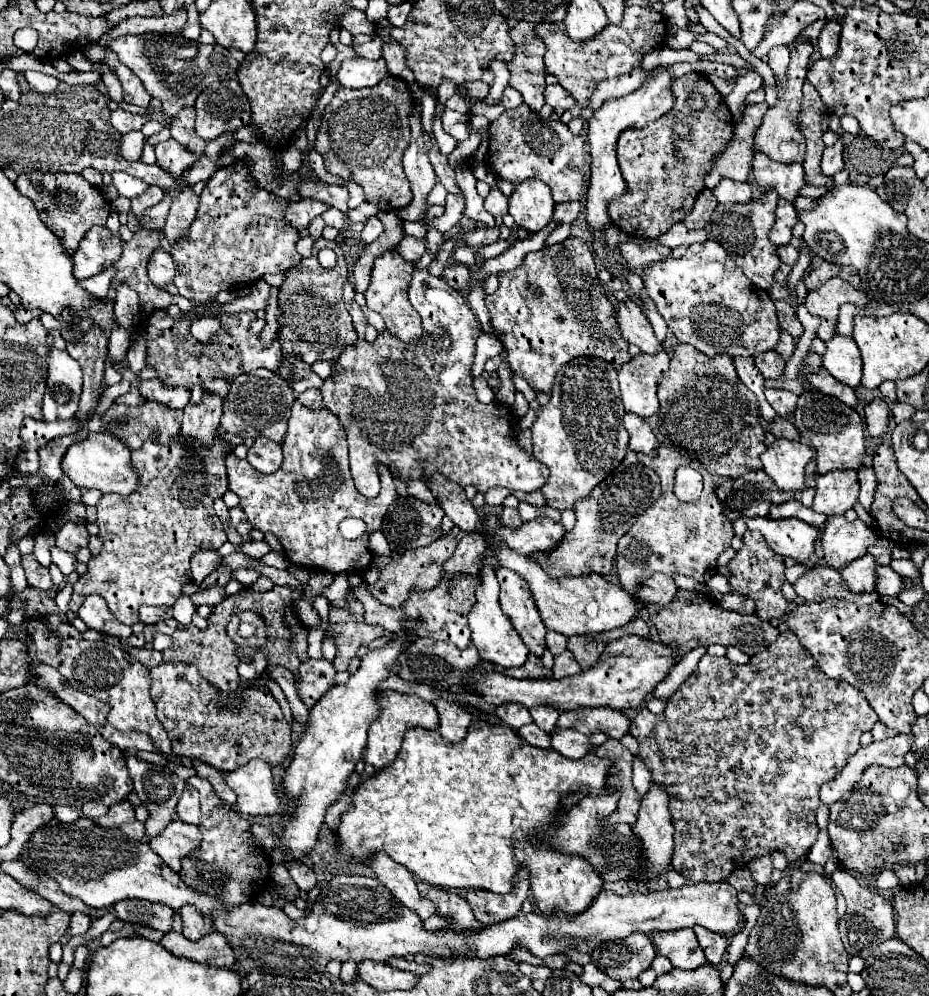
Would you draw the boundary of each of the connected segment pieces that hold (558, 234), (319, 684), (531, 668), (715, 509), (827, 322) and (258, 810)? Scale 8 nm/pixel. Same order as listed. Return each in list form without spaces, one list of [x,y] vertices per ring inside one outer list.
[[[561,225],[561,227],[553,229],[553,231],[551,231],[551,235],[547,237],[547,241],[545,241],[545,245],[543,245],[543,247],[549,247],[549,245],[555,245],[555,243],[565,241],[565,239],[567,239],[567,235],[569,235],[569,231],[571,231],[571,225]]]
[[[307,659],[299,665],[299,671],[295,675],[295,687],[305,703],[305,707],[313,707],[325,691],[333,687],[335,667],[327,659]]]
[[[529,655],[523,667],[505,669],[503,673],[515,679],[549,679],[551,677],[551,669],[545,669],[541,663],[541,657],[537,655]]]
[[[663,445],[659,447],[657,457],[639,455],[639,459],[661,477],[663,495],[649,509],[645,509],[637,517],[633,527],[619,539],[615,565],[621,587],[637,599],[637,587],[653,573],[685,575],[697,579],[699,583],[707,583],[717,571],[719,553],[731,547],[733,523],[729,519],[723,519],[723,507],[715,495],[715,483],[709,483],[697,501],[683,503],[677,501],[673,493],[673,477],[677,465],[697,465],[703,477],[711,477],[711,473],[697,459],[689,459],[681,451]]]
[[[831,277],[819,289],[815,289],[807,295],[809,313],[813,317],[821,319],[821,323],[817,327],[819,339],[829,341],[833,337],[835,323],[837,323],[837,317],[839,317],[839,307],[843,303],[855,303],[859,307],[865,307],[869,303],[869,299],[861,289],[851,287],[841,277]]]
[[[253,759],[247,765],[225,773],[225,783],[237,793],[237,809],[245,815],[281,815],[289,811],[289,803],[275,793],[271,767],[265,761]]]

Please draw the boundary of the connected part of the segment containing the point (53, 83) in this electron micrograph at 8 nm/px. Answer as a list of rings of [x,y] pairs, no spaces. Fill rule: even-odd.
[[[25,71],[25,79],[29,81],[29,85],[33,89],[39,89],[43,93],[49,93],[49,91],[55,91],[55,87],[59,85],[59,81],[51,75],[45,75],[45,73],[37,73],[37,71]]]

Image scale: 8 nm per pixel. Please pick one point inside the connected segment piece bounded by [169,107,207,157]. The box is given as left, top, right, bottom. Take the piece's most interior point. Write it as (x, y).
(183, 127)

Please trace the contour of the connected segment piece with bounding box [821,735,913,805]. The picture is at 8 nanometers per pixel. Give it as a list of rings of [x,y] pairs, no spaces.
[[[895,735],[893,739],[873,741],[871,745],[861,747],[851,759],[847,759],[843,771],[821,787],[821,801],[829,805],[839,801],[843,793],[847,793],[863,775],[863,771],[871,765],[883,765],[889,769],[901,767],[905,753],[911,749],[913,735]]]

